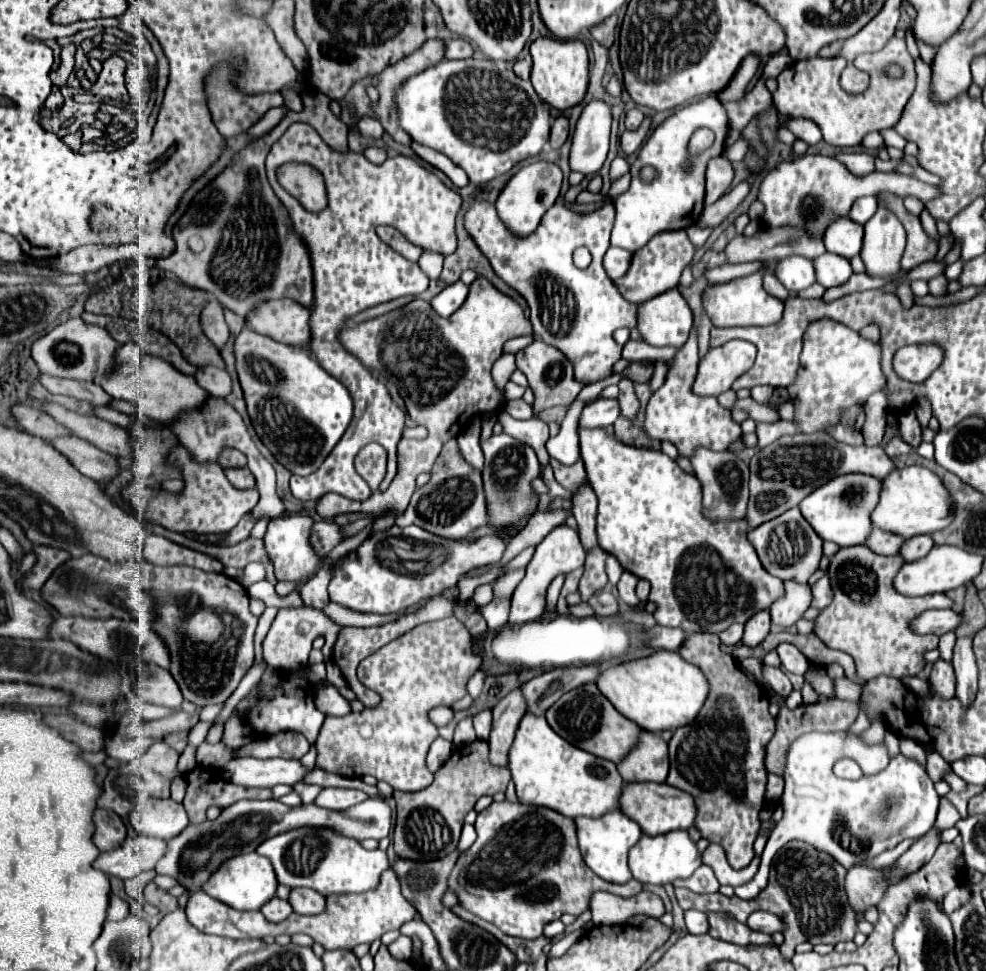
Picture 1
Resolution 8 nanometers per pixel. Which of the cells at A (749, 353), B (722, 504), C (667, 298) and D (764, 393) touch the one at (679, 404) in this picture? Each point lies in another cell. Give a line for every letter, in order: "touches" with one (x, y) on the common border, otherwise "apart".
A: touches (693, 384)
B: touches (707, 448)
C: touches (687, 338)
D: apart

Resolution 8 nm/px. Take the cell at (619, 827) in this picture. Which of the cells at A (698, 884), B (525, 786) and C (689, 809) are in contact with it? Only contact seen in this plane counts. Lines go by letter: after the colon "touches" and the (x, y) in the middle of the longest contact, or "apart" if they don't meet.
A: apart
B: touches (596, 819)
C: touches (633, 820)

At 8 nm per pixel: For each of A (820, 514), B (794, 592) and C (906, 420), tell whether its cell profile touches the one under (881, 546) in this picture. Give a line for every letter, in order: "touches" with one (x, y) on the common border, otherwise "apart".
A: touches (868, 536)
B: apart
C: apart

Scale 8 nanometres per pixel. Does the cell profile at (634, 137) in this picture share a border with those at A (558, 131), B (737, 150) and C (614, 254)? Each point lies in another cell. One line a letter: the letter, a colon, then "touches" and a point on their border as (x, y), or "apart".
A: apart
B: apart
C: apart

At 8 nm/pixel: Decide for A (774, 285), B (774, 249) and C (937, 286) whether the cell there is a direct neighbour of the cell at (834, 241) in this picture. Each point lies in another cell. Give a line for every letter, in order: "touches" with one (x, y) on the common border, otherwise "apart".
A: apart
B: touches (824, 245)
C: apart

